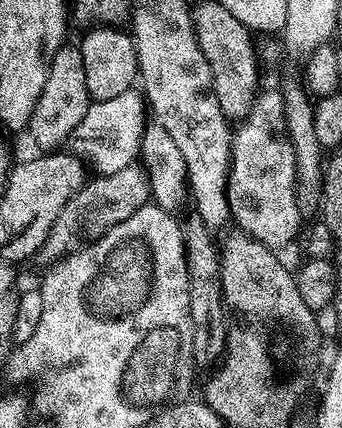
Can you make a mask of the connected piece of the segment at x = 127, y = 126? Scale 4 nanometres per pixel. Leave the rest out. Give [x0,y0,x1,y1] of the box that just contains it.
[70,88,146,175]

